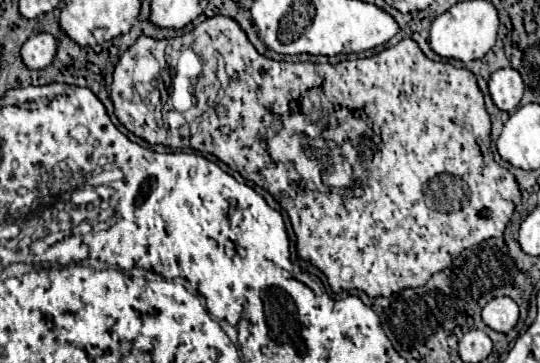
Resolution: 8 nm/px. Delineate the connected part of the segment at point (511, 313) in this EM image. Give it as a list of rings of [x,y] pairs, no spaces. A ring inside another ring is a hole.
[[[493,298],[483,306],[483,322],[495,332],[509,332],[519,320],[519,308],[511,298]]]

